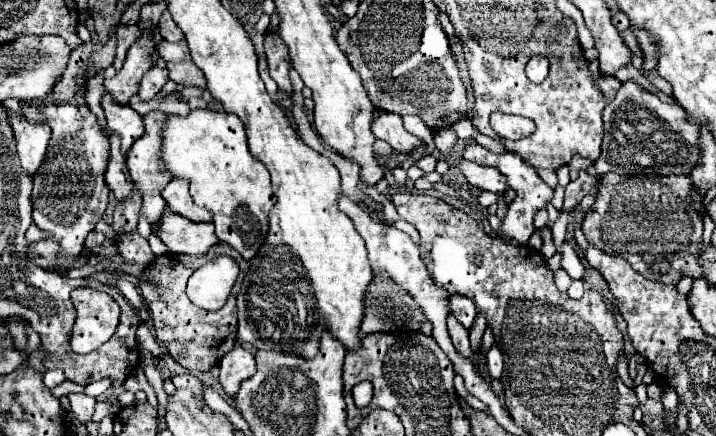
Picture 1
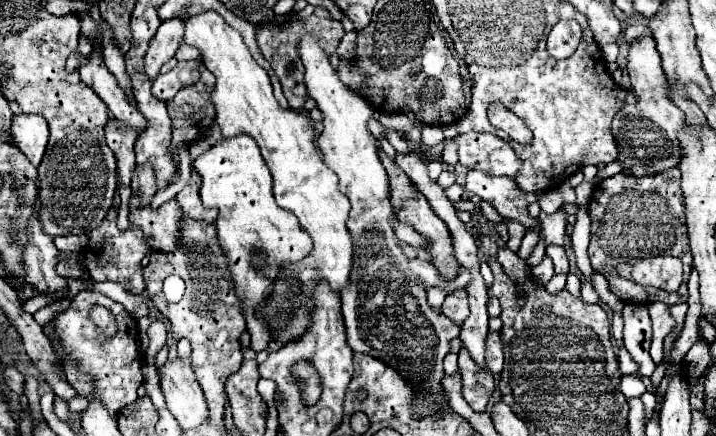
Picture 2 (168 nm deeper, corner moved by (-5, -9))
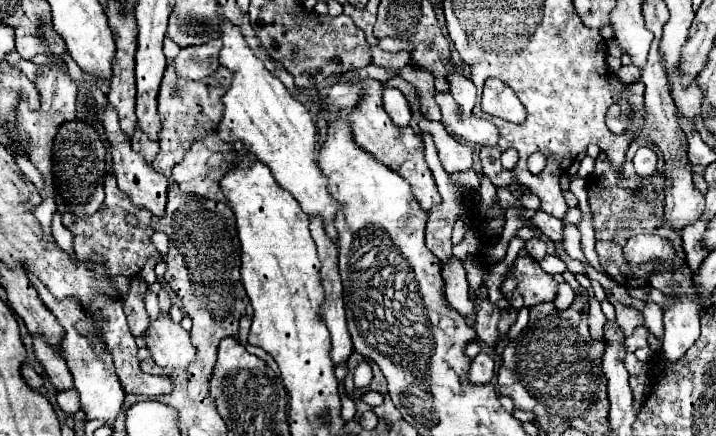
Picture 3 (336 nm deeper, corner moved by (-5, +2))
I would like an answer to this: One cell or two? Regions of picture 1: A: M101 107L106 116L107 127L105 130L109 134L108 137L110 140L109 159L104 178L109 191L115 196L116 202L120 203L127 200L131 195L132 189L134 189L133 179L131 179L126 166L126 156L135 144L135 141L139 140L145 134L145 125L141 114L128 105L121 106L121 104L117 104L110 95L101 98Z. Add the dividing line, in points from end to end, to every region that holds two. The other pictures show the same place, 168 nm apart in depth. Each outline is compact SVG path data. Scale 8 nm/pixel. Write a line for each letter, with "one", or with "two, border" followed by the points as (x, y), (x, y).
A: two, border (109, 134), (113, 132), (119, 138), (119, 148), (125, 157)

